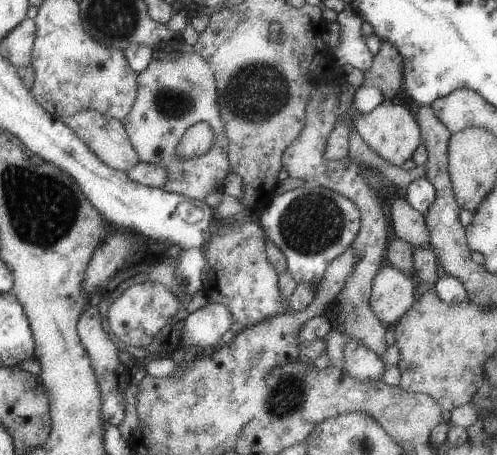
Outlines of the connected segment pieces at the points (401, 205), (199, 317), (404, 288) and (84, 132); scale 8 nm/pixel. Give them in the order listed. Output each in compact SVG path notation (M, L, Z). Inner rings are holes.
M403 198L390 201L391 226L393 235L416 247L427 247L429 232L424 216Z
M207 302L186 316L180 342L183 346L199 345L201 348L212 348L231 323L232 316L226 306Z
M385 264L372 282L370 309L383 324L393 324L414 304L416 288L407 274Z
M84 110L64 120L109 166L126 173L137 165L137 153L129 144L125 123L101 114Z

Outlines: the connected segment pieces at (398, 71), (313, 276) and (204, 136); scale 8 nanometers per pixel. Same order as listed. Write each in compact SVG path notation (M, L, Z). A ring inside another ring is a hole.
M381 41L381 48L374 54L372 65L362 72L361 85L375 87L383 100L390 101L401 88L403 57L388 42Z
M305 187L275 194L257 215L265 238L279 247L286 260L286 269L296 284L305 281L315 286L327 263L350 246L361 228L358 206L331 190L323 190L323 198L321 190L313 192Z
M203 121L191 125L181 136L178 142L178 156L190 159L205 154L214 143L214 134L211 127Z

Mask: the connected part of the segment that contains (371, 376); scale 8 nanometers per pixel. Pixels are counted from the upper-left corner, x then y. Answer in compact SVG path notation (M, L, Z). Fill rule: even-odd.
M347 337L342 346L342 370L360 381L379 379L386 367L378 354L367 350L355 337Z

